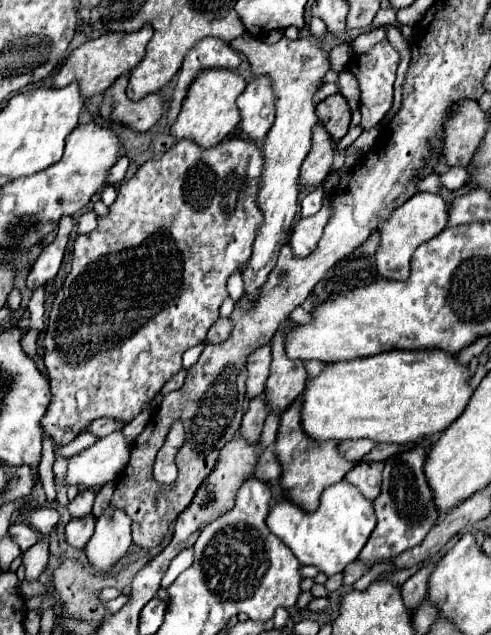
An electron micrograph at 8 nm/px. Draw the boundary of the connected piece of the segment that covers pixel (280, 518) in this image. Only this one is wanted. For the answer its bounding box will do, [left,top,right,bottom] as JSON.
[265,480,377,576]

